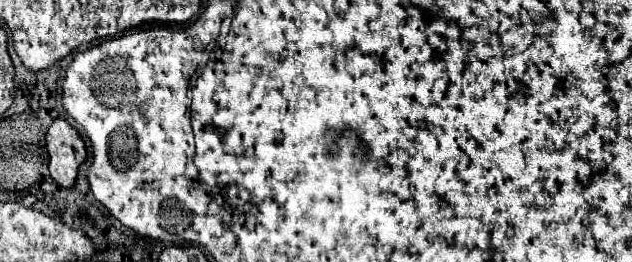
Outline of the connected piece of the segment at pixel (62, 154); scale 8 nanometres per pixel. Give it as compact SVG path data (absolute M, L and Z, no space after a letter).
M58 117L46 133L46 147L50 155L50 177L60 187L74 187L78 167L86 161L86 145L78 131Z

